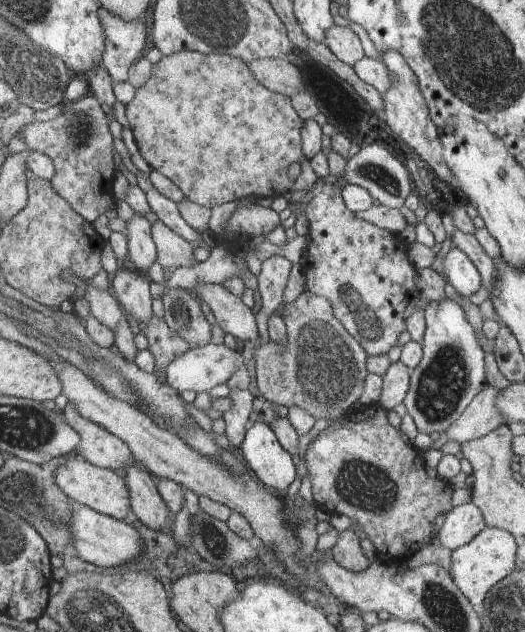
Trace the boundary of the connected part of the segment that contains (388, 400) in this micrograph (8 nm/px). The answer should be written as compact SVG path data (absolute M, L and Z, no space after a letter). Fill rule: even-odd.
M398 359L388 369L388 373L384 377L384 389L379 400L386 410L392 410L400 404L404 404L404 400L408 397L411 384L411 370L409 367Z

